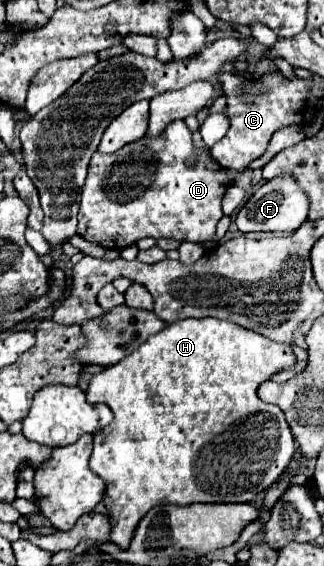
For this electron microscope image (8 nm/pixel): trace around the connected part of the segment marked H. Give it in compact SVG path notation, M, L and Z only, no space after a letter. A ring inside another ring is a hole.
M185 318L173 324L167 324L161 332L149 336L147 342L143 342L137 350L133 350L127 358L123 358L119 364L107 366L99 374L95 374L89 380L89 388L85 392L89 404L103 402L111 408L113 412L113 422L101 428L101 432L93 434L93 454L91 454L91 470L99 474L105 484L105 498L103 504L109 510L111 518L111 542L117 544L119 548L129 548L129 542L133 538L133 530L139 524L139 520L157 504L167 502L167 504L195 504L195 502L251 502L255 500L269 484L277 482L279 476L285 472L293 452L295 452L295 440L293 434L289 432L289 424L283 416L283 412L273 406L265 404L257 396L257 388L261 382L269 380L275 372L289 368L295 364L295 354L293 354L293 344L285 342L271 342L269 338L257 334L257 332L247 332L247 328L241 328L239 324L233 324L229 320L217 320L217 318Z

